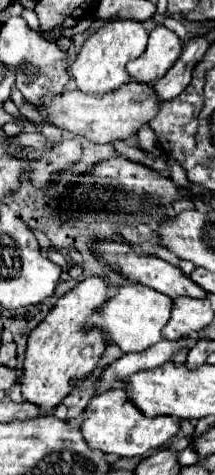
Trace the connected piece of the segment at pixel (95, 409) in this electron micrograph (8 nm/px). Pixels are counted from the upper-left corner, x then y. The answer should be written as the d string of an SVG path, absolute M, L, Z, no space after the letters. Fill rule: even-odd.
M111 388L109 392L103 392L101 396L93 396L89 400L81 430L89 448L101 448L107 454L119 456L143 456L167 444L181 430L181 426L179 420L171 416L143 416L141 410L129 400L125 388Z

